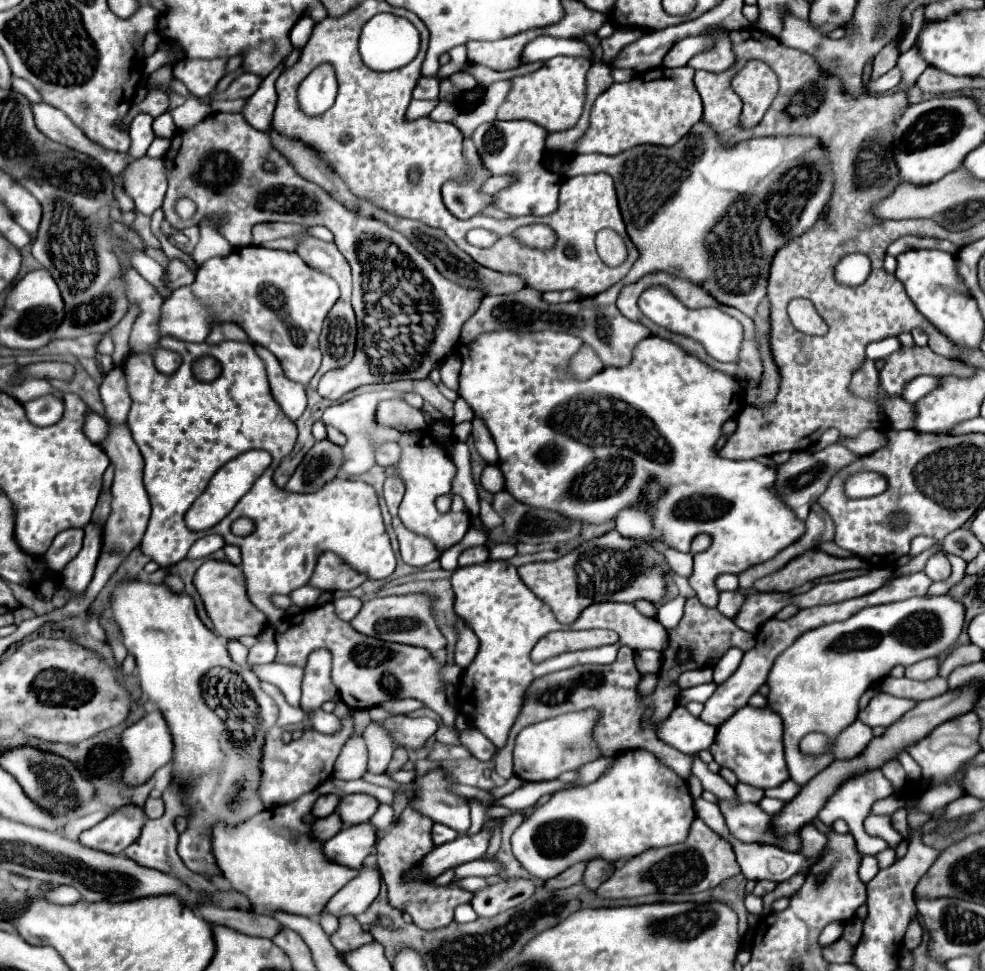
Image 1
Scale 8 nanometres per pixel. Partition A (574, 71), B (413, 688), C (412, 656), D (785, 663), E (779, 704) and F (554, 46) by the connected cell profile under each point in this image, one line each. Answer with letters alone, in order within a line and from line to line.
A
B C
D E
F

